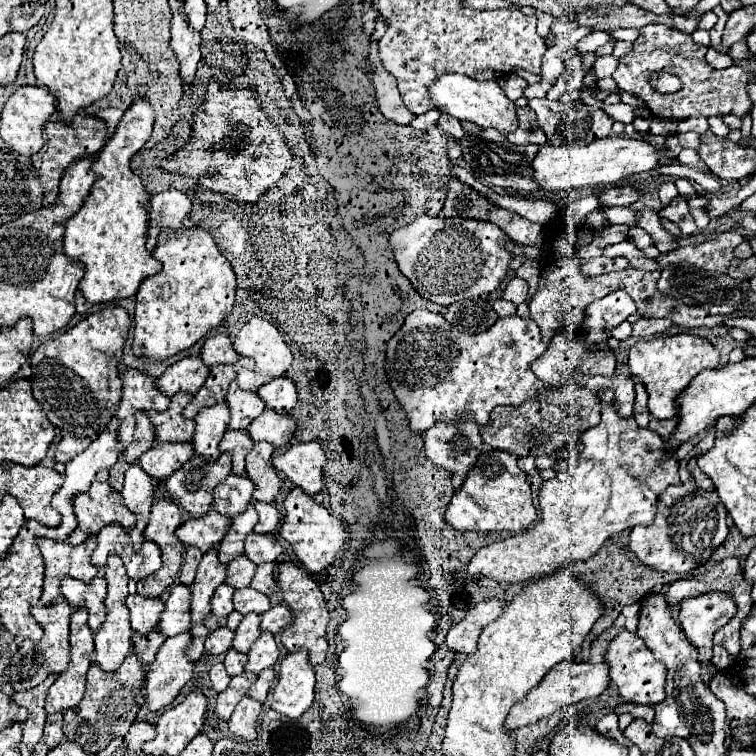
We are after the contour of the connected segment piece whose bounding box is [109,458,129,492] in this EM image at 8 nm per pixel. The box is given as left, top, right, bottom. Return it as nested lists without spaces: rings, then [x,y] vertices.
[[[119,458],[119,460],[117,460],[117,464],[113,464],[113,466],[109,468],[111,488],[113,488],[113,490],[117,490],[117,492],[123,488],[123,474],[125,474],[127,466],[129,466],[129,464],[127,464],[123,458]]]

